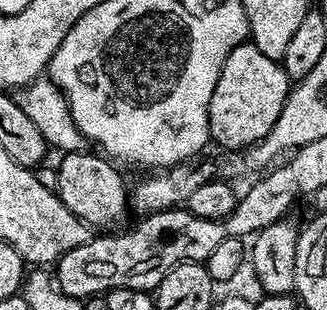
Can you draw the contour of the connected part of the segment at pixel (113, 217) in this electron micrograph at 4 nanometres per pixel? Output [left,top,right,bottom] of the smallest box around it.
[57,152,129,231]

